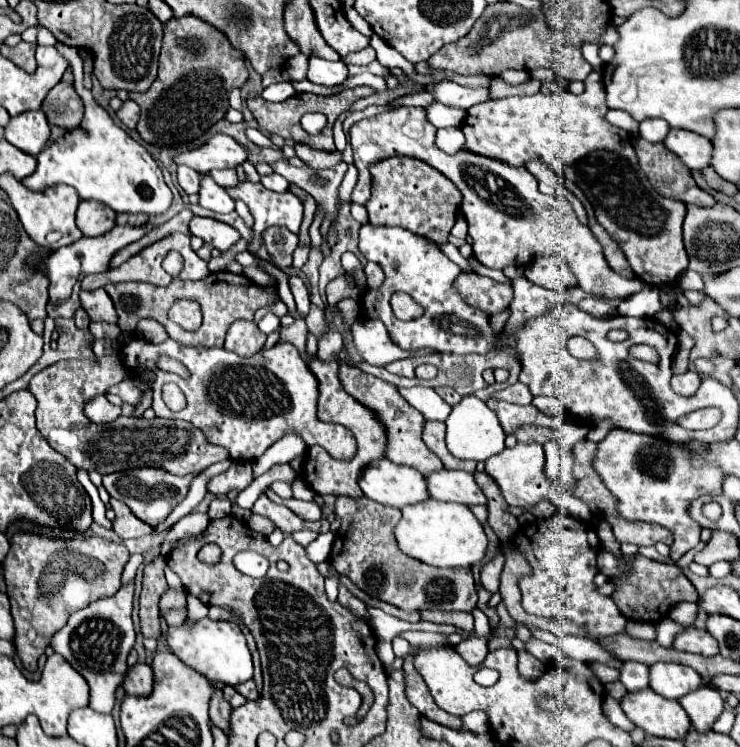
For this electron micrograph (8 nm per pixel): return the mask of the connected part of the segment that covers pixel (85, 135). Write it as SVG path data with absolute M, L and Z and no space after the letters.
M57 43L55 49L59 49L59 53L70 63L74 76L73 86L83 101L85 117L77 129L65 133L37 155L37 171L25 177L21 183L33 191L45 191L51 185L65 183L71 185L81 199L99 201L111 207L115 213L163 215L173 203L173 193L165 185L159 165L141 143L131 139L111 119L107 109L95 101L91 91L84 88L83 62L78 49L63 43Z

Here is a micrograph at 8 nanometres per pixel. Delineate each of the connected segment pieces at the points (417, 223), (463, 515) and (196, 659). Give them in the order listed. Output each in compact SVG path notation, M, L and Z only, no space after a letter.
M413 157L383 159L369 171L373 187L371 187L371 199L367 201L365 207L369 211L371 225L403 227L413 233L425 235L437 243L447 243L449 231L457 219L455 215L461 211L463 195L445 175Z
M429 499L401 511L403 517L399 527L395 527L395 537L403 553L433 567L473 567L475 563L483 561L489 539L483 531L483 525L477 521L469 507Z
M209 617L197 621L193 627L181 625L181 627L169 627L169 647L175 655L179 655L185 665L191 665L207 679L221 683L221 685L239 685L253 677L253 663L251 653L245 645L245 637L237 623L233 621L213 621Z

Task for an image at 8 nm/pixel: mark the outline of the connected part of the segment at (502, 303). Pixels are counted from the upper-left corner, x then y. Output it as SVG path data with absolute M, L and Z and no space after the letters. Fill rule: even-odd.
M461 273L455 279L453 287L463 297L463 301L467 301L475 309L481 309L487 315L497 315L505 311L513 299L511 285L497 283L477 273Z

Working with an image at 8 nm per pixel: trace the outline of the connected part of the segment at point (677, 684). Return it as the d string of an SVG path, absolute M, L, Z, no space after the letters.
M655 663L649 667L649 673L649 687L665 699L677 701L705 685L695 669L683 667L679 663Z

